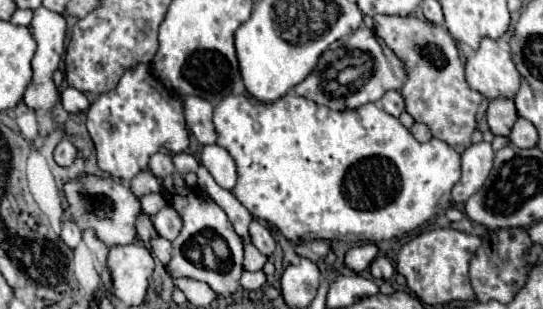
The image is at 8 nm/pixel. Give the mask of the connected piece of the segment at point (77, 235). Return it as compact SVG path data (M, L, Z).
M63 222L63 230L61 230L61 238L63 238L63 242L71 248L71 250L75 250L77 246L79 246L79 242L81 242L81 230L77 228L77 224L73 224L73 222Z

